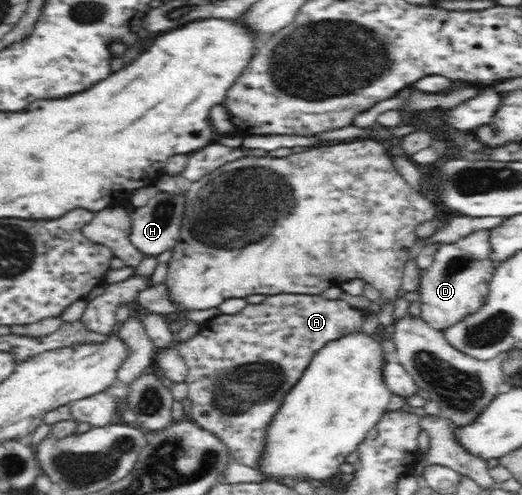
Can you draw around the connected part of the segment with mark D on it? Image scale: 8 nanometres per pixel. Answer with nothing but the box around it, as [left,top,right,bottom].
[419,230,496,333]

